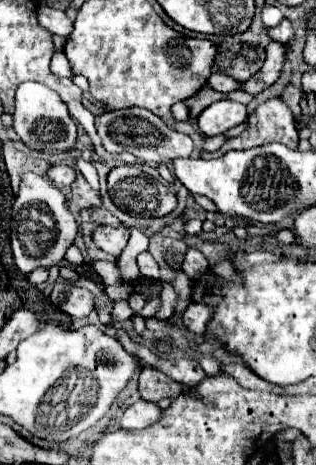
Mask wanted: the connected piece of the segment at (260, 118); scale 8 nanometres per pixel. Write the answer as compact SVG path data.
M271 98L263 102L251 116L247 130L237 136L229 138L217 152L201 152L201 158L217 158L229 150L247 150L271 142L281 142L289 148L297 148L297 126L293 120L291 110L285 106L281 98Z

